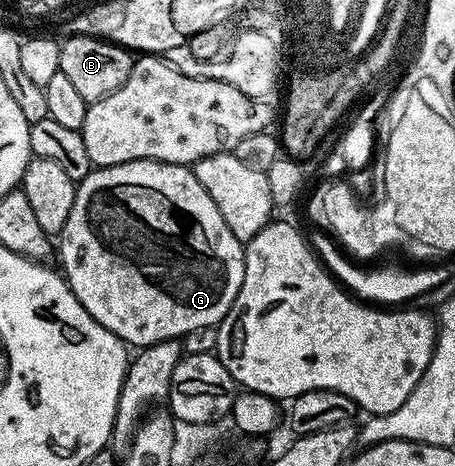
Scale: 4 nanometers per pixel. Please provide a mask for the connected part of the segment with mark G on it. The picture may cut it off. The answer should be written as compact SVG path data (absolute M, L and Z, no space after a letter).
M127 161L121 165L93 168L92 172L87 173L77 184L70 219L66 219L66 227L58 235L58 253L59 249L61 265L59 268L62 270L64 280L74 291L78 303L82 303L82 307L90 311L95 321L102 323L102 327L106 327L114 335L118 335L129 347L143 347L159 341L184 339L187 333L196 333L199 329L211 330L219 326L230 311L244 278L244 245L236 238L234 231L226 227L226 219L222 219L222 211L214 207L214 199L206 195L206 187L198 183L195 172L189 166L171 165L165 161Z

